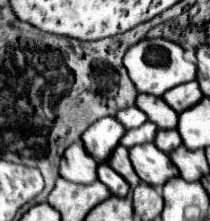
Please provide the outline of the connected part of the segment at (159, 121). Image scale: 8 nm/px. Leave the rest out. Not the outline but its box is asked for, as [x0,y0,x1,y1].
[137,95,177,129]

